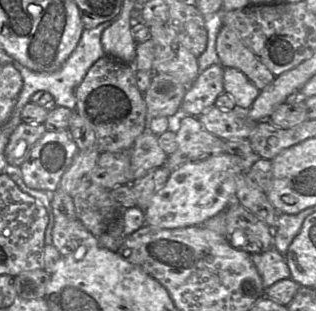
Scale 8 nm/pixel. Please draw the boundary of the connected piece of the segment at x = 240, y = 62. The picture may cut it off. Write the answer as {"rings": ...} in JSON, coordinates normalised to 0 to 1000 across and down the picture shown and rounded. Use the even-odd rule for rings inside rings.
{"rings":[[[703,84],[684,125],[684,164],[709,219],[763,228],[820,293],[851,277],[870,244],[718,84]]]}

